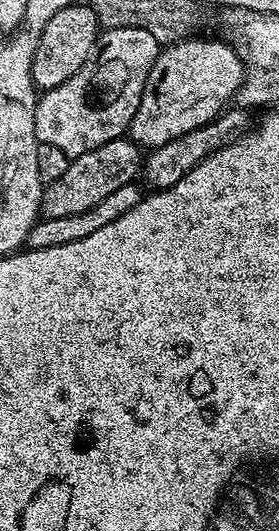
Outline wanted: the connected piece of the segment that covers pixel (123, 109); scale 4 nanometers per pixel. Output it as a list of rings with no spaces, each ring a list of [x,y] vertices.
[[[121,27],[108,29],[100,36],[97,48],[90,61],[73,75],[73,79],[65,79],[57,87],[46,90],[36,103],[36,139],[41,145],[57,147],[65,151],[69,158],[85,155],[85,151],[93,151],[93,147],[101,147],[101,143],[109,143],[113,139],[124,136],[133,123],[133,115],[137,115],[137,107],[141,103],[141,95],[147,86],[149,71],[155,60],[159,58],[161,42],[149,35],[149,31],[137,27]]]

